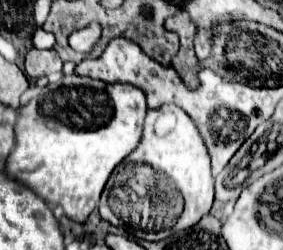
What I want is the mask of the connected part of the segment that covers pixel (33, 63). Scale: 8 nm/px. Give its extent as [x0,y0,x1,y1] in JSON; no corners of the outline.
[26,48,62,78]

